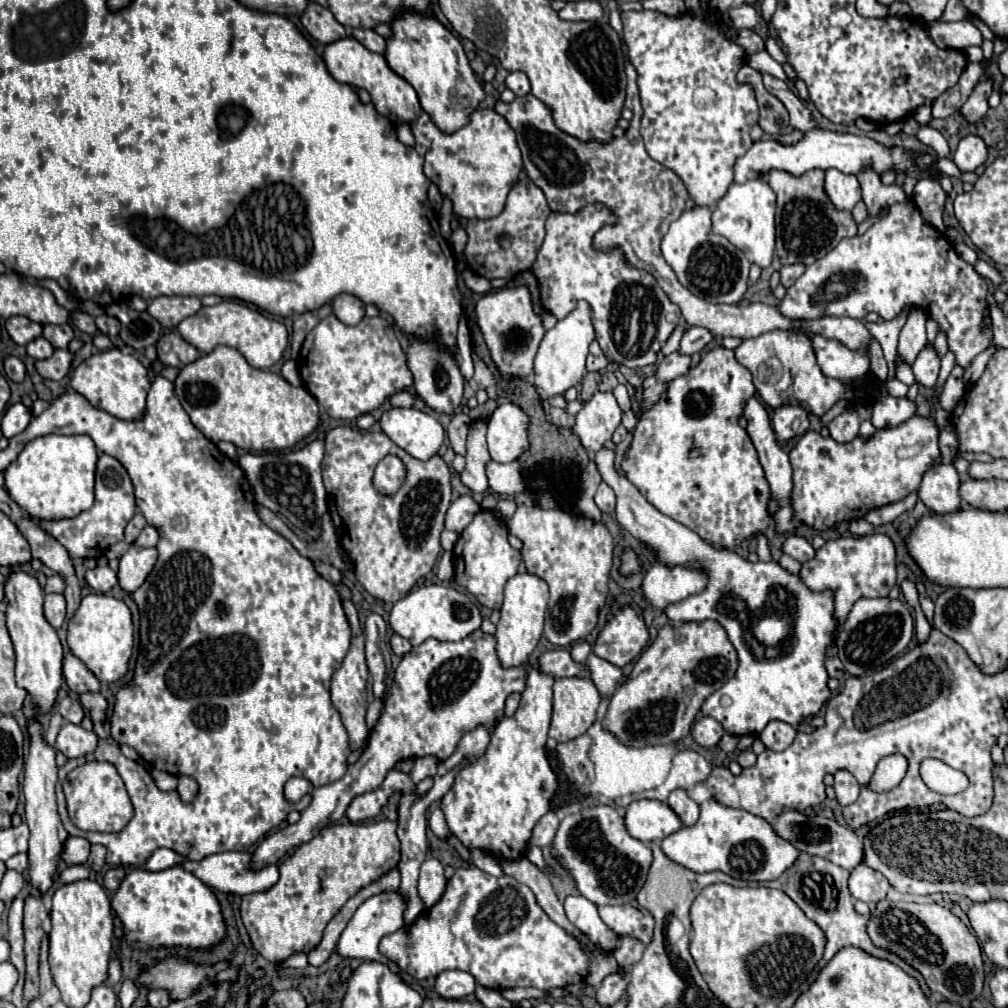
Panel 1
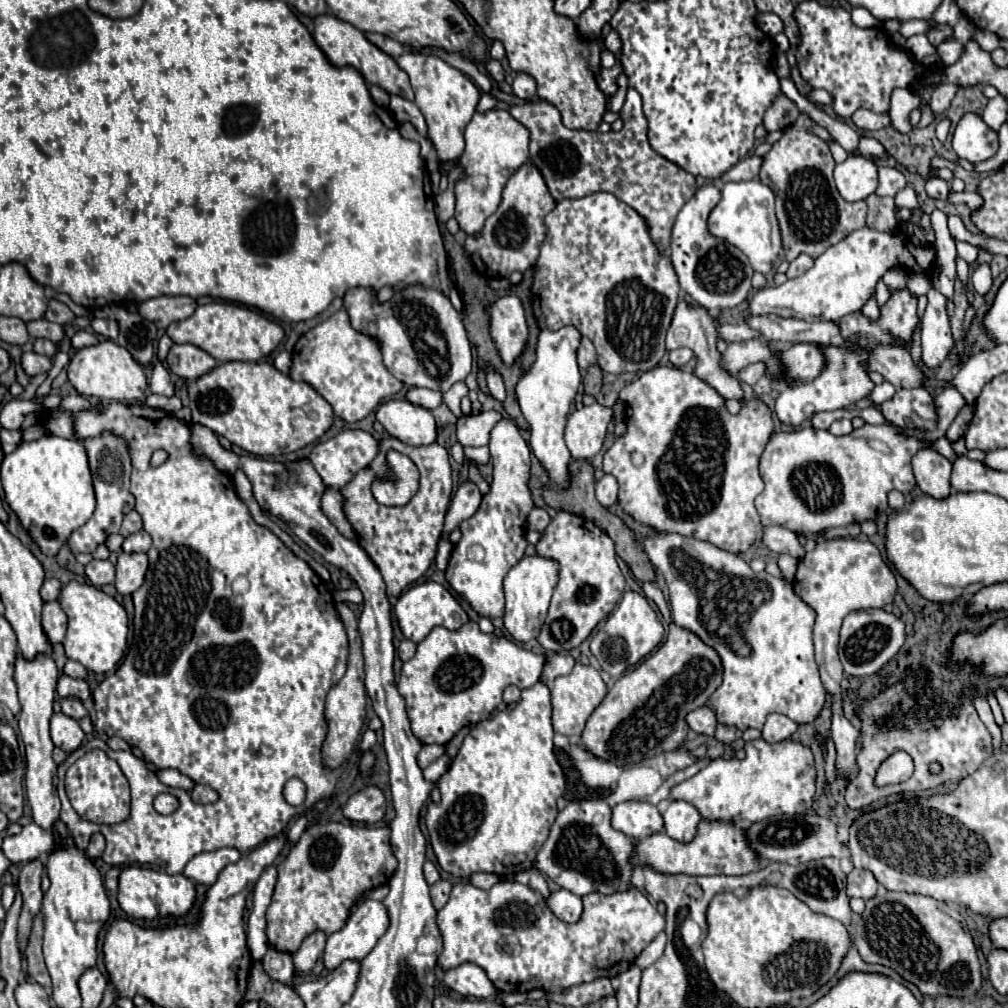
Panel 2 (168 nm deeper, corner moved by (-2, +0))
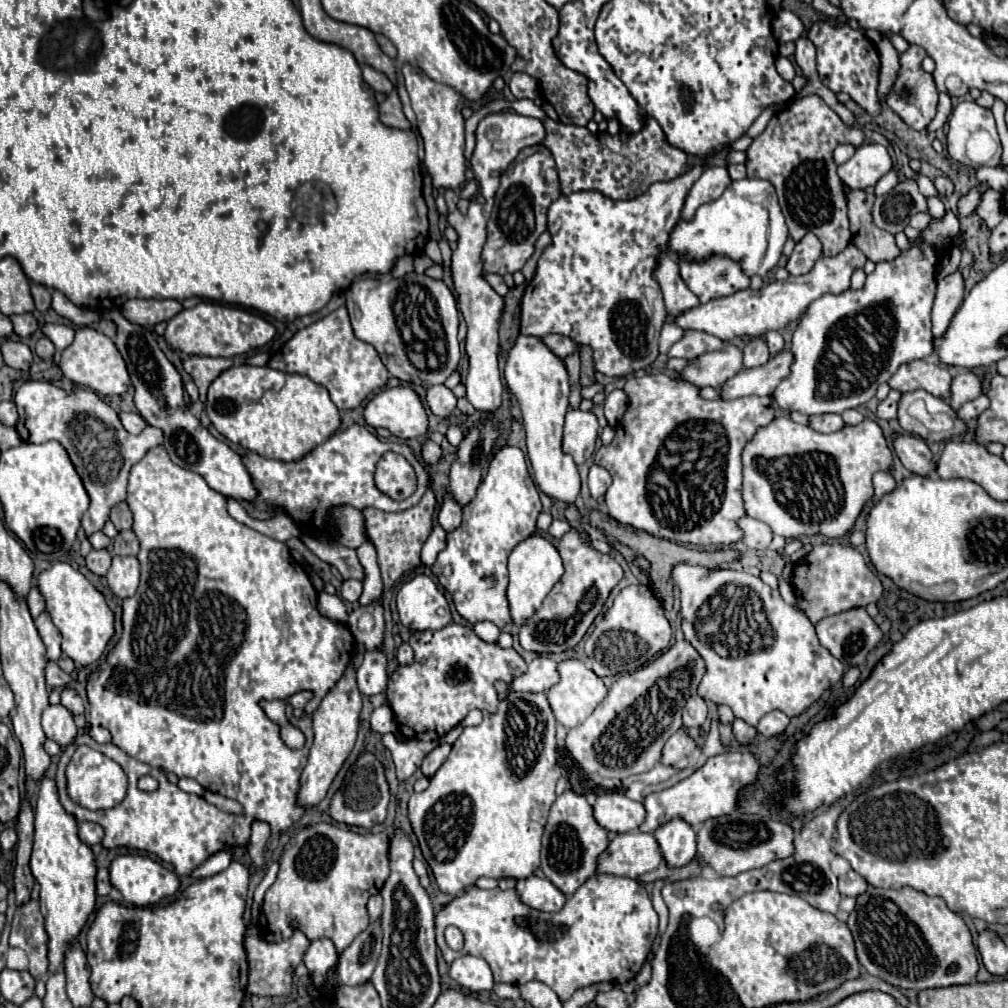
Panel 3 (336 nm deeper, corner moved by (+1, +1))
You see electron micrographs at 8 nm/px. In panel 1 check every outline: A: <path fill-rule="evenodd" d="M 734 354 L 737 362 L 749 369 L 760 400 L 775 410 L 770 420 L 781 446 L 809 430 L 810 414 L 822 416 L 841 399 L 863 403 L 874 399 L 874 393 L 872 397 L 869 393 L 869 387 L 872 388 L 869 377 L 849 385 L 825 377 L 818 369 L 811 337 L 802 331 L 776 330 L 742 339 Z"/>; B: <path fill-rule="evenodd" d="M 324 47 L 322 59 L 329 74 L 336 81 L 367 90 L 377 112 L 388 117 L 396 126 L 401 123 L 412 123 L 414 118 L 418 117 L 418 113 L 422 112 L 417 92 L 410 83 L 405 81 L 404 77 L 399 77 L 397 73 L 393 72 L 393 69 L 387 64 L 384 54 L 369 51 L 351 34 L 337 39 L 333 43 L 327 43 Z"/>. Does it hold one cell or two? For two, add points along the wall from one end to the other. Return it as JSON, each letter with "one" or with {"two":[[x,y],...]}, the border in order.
{"A":{"two":[[774,409],[785,403],[796,404],[809,414]]},"B":"one"}

